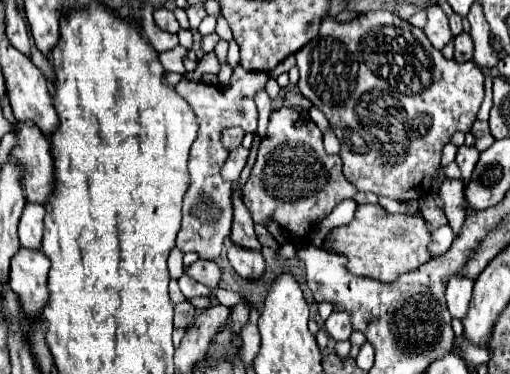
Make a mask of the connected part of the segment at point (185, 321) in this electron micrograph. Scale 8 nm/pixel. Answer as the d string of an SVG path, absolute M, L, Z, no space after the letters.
M183 300L179 304L175 304L175 328L187 328L191 322L195 320L195 306L189 300Z

